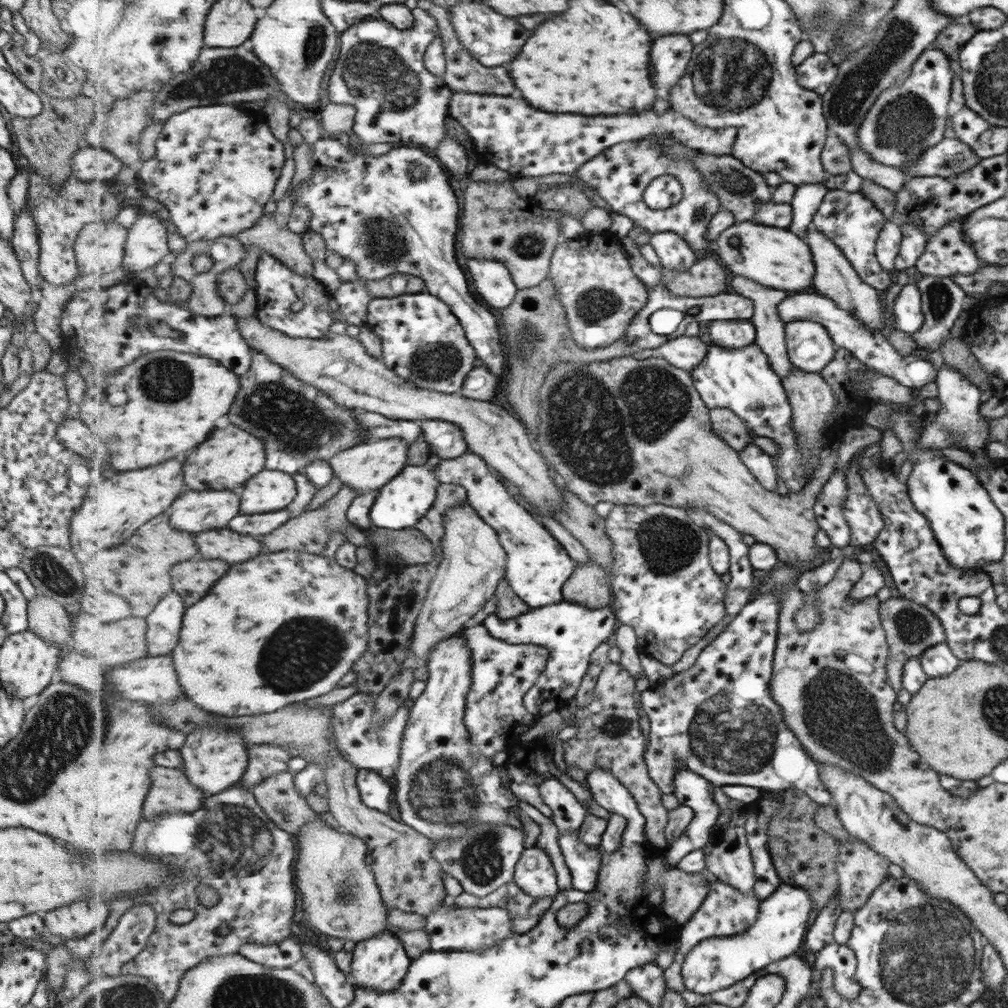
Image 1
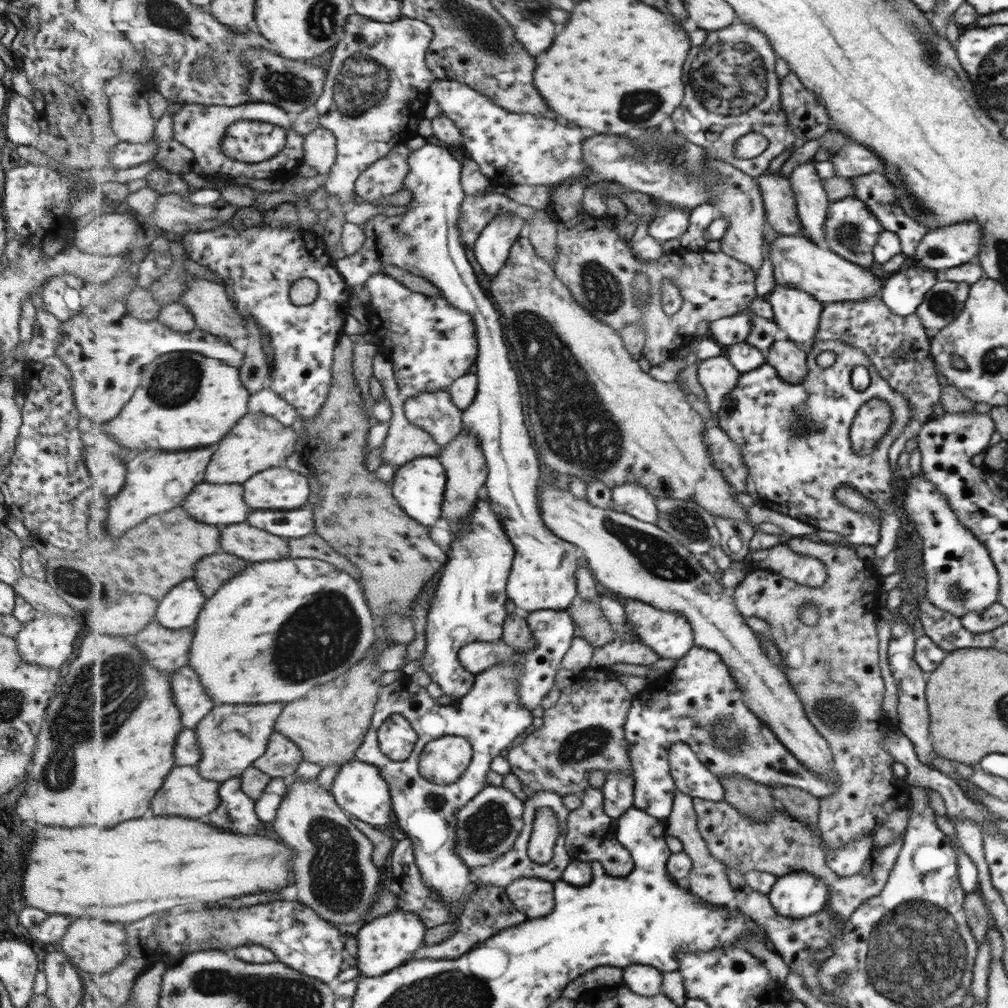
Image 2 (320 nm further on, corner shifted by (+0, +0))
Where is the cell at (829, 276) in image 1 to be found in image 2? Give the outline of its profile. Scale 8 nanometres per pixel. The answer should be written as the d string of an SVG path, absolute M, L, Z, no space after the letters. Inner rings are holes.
M762 173L757 177L757 187L760 189L761 200L764 208L764 216L770 227L777 231L780 235L800 235L805 237L800 230L798 223L795 199L793 191L790 188L789 178L781 178L779 174L765 174Z

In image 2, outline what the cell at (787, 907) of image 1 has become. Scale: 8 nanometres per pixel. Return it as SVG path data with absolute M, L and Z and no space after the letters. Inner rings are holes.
M803 871L776 877L766 894L774 911L785 918L800 919L819 913L827 900L827 885Z

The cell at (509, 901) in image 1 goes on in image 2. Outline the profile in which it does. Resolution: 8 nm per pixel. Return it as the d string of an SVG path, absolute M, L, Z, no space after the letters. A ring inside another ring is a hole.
M488 884L475 889L472 893L471 899L460 916L459 930L451 938L436 945L424 945L413 954L412 958L457 959L502 930L527 922L529 919L529 915L521 912L508 897L505 888Z

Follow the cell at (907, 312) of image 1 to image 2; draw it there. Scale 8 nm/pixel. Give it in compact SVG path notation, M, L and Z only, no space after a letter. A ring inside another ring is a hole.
M906 265L899 271L896 271L885 280L883 288L880 290L879 297L881 302L888 305L888 309L892 314L900 316L909 316L909 314L916 313L920 302L938 280L936 271L930 269L918 269L917 267Z

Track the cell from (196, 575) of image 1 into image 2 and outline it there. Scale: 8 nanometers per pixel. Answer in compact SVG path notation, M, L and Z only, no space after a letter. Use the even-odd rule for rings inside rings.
M213 554L197 564L197 586L208 599L217 594L217 590L231 578L235 578L241 570L249 566L247 560L241 560L233 554Z

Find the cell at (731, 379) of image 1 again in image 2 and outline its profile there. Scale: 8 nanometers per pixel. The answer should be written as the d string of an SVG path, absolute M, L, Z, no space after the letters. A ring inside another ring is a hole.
M815 340L807 354L807 367L808 371L806 372L804 379L799 381L797 384L785 382L784 379L776 374L776 369L766 361L764 361L764 363L761 366L758 366L755 370L743 372L740 381L737 383L736 389L733 393L730 393L727 396L725 406L723 406L719 412L719 421L717 424L732 438L732 441L735 444L739 445L739 448L742 448L741 452L744 458L744 463L749 470L748 492L752 494L755 503L761 504L763 508L769 508L769 510L775 510L775 512L779 514L797 519L799 522L803 522L811 527L814 527L816 530L837 533L844 537L845 544L847 545L853 545L855 547L863 545L874 548L877 543L880 542L881 518L883 518L883 514L885 514L884 510L888 509L888 504L893 498L893 494L891 490L889 490L889 469L891 469L888 458L888 450L890 449L889 446L891 446L891 442L896 440L897 435L903 432L905 426L908 425L910 418L912 418L912 407L901 393L894 391L892 387L888 385L888 381L881 378L880 375L877 374L876 367L872 365L871 359L869 359L868 355L864 354L864 351L860 350L859 347L845 346L842 342L837 342L836 340ZM825 350L833 351L835 353L835 357L831 366L822 368L815 363L815 357L818 354L821 354L821 352L825 352ZM855 366L865 366L870 378L868 386L861 391L853 389L849 381L849 374L851 374L851 370L853 370ZM874 398L880 398L881 400L887 402L890 406L892 410L892 425L889 427L889 430L884 436L880 436L880 438L878 438L876 447L870 452L870 454L856 454L855 449L853 449L851 445L851 441L849 441L849 430L857 414L857 410L861 409L861 406L863 406L865 401L870 401ZM845 485L852 486L855 490L857 490L857 492L860 492L865 498L867 498L868 501L875 503L876 512L871 513L871 515L867 515L867 513L863 513L863 515L861 515L858 510L851 510L850 508L845 508L841 505L835 494L841 486Z

